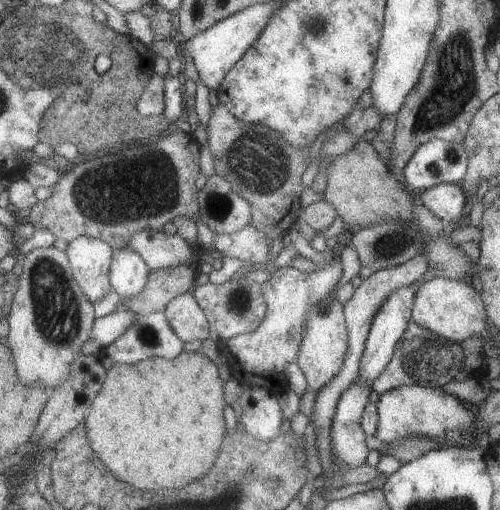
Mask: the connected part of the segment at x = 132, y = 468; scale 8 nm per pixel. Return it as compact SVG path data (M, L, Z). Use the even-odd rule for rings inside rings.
M181 351L174 359L167 360L159 357L149 357L133 363L128 364L114 364L106 370L105 380L102 382L101 390L93 399L89 411L84 417L83 423L86 429L87 445L91 449L91 453L95 453L95 458L103 465L105 469L115 479L127 483L127 485L137 488L139 490L157 491L161 489L180 489L183 485L187 485L193 479L199 479L203 475L207 475L207 471L211 465L215 463L215 457L219 452L219 445L223 441L225 435L225 419L223 419L223 385L224 383L219 379L217 367L209 361L209 359L200 351L193 353L186 353Z

